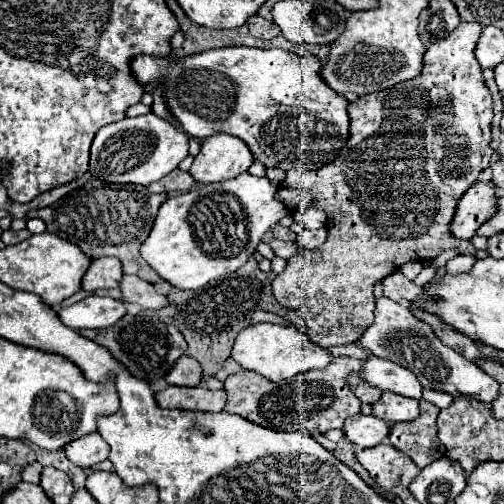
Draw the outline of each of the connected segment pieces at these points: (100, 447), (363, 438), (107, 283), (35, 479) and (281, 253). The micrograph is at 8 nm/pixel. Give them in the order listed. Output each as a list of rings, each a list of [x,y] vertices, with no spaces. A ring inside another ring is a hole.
[[[99,432],[87,434],[85,438],[77,438],[77,442],[69,442],[65,446],[67,458],[79,468],[89,468],[91,464],[103,462],[109,456],[109,444],[103,442]]]
[[[357,414],[357,416],[351,416],[345,420],[343,432],[345,432],[347,440],[351,440],[353,444],[357,444],[361,448],[371,448],[371,446],[377,446],[387,440],[389,424],[385,420],[375,418],[373,414],[371,416]]]
[[[97,258],[83,276],[83,290],[93,292],[97,288],[119,288],[121,278],[123,270],[117,258]]]
[[[33,462],[29,464],[25,470],[23,470],[23,480],[25,482],[33,482],[33,484],[39,484],[41,477],[41,464],[39,462]]]
[[[271,240],[271,244],[269,244],[271,248],[273,248],[273,252],[279,256],[279,258],[283,258],[283,260],[289,260],[295,252],[299,252],[301,248],[295,244],[295,242],[281,242],[281,240]]]

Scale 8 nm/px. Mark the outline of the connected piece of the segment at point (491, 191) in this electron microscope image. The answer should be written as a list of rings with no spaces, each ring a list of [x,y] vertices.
[[[475,182],[457,204],[457,214],[451,224],[451,232],[457,238],[473,238],[477,228],[485,224],[495,212],[499,196],[495,194],[497,186],[489,182]]]

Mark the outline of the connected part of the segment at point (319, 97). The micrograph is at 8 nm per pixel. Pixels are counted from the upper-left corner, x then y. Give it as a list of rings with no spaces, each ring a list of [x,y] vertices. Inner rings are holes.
[[[217,48],[181,62],[137,56],[131,72],[141,84],[165,84],[165,98],[181,130],[205,140],[213,134],[241,138],[255,160],[267,168],[317,170],[335,160],[349,140],[347,100],[321,82],[321,60],[301,58],[289,50]]]

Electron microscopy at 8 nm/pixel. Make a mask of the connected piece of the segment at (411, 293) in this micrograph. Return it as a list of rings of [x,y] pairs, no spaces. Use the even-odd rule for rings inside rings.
[[[399,270],[389,274],[383,282],[383,294],[395,302],[403,302],[403,300],[419,300],[419,298],[427,298],[425,290],[415,286],[411,280],[407,280]]]

